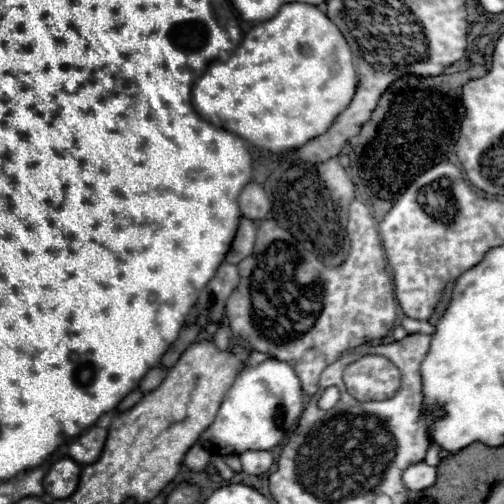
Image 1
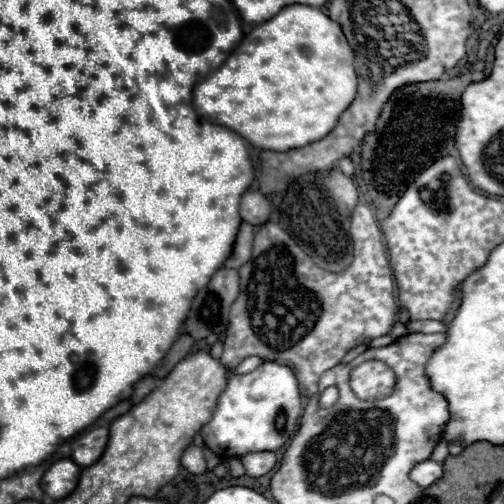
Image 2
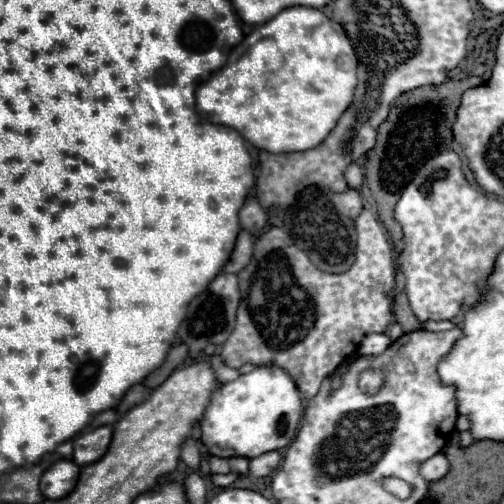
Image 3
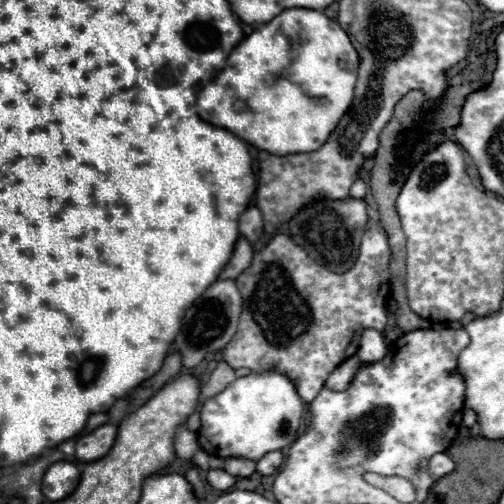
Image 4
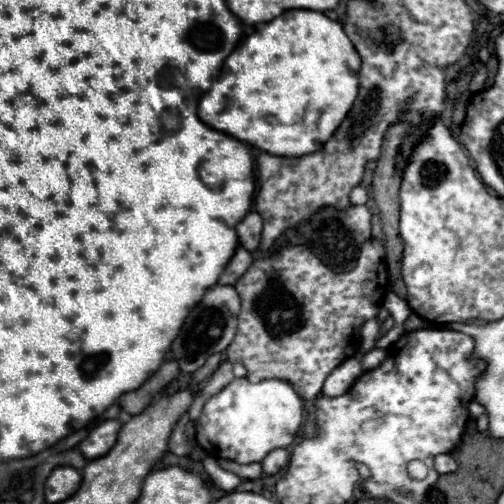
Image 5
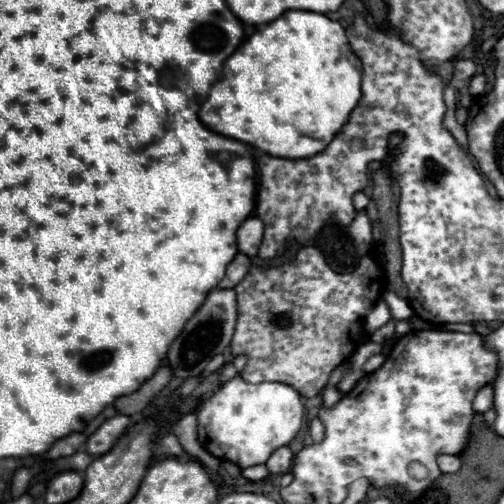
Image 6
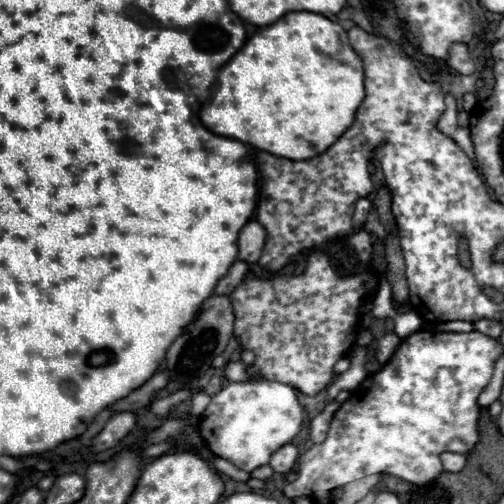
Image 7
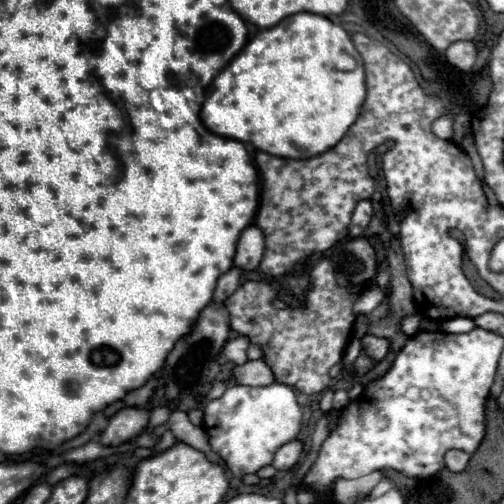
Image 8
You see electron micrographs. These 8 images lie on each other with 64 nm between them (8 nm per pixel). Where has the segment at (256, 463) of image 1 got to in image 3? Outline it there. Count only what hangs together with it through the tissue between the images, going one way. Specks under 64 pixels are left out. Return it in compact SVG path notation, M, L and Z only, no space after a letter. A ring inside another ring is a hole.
M266 452L256 458L248 460L248 474L250 476L268 476L278 464L280 464L280 454L278 452Z

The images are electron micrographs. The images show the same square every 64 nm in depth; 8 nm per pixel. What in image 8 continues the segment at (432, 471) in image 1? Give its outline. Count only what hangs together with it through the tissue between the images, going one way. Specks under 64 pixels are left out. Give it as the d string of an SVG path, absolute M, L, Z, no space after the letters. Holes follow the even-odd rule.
M448 450L444 454L444 462L446 462L446 468L452 470L452 472L460 472L466 468L470 460L470 454L468 452L462 452L462 450Z

